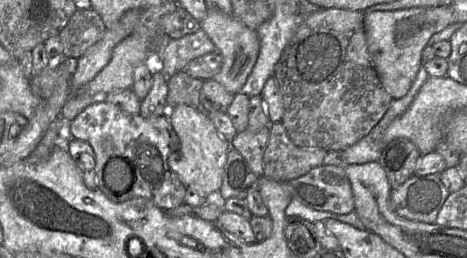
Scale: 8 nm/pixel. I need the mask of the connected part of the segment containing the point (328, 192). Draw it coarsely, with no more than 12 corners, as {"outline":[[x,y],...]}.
{"outline":[[344,166],[287,182],[292,199],[334,214],[354,211]]}

